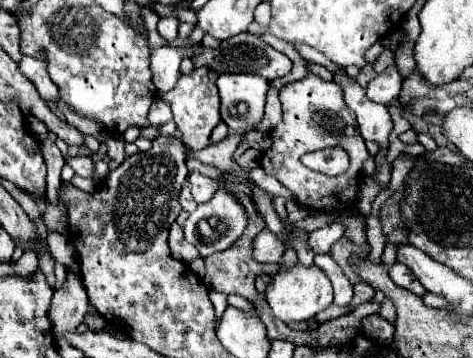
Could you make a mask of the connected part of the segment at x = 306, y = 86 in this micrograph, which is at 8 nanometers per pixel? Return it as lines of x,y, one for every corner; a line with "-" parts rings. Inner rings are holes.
308,73
306,77
294,83
288,83
280,89
280,103
282,103
282,121
270,133
272,149
268,149
262,155
262,161
260,161
262,169
278,177
278,181
294,193
296,201
306,207
312,207
318,211
324,211
328,207
344,209
346,199
342,199
342,195
352,195
358,189
362,163
368,159
368,149
364,145
364,139
360,137
356,117
344,103
342,89
334,81
324,81
318,75
-
336,145
344,147
350,155
350,169
346,173
330,177
318,171
306,169
300,163
300,157
304,153
336,147

